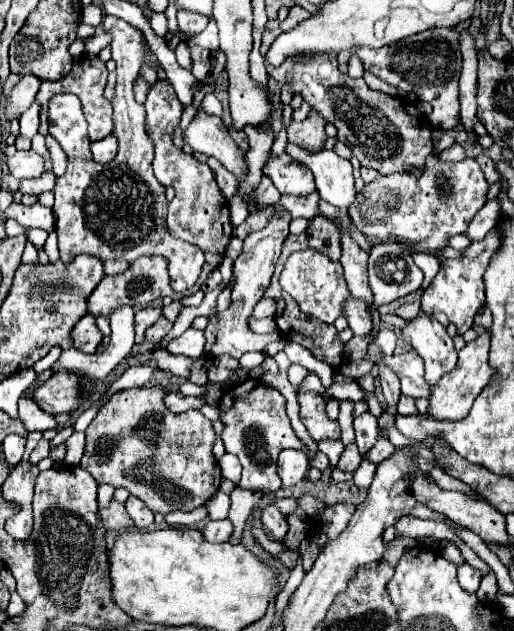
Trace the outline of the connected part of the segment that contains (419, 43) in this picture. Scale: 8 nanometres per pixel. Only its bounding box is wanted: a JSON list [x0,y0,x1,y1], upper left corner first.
[354,20,470,130]

